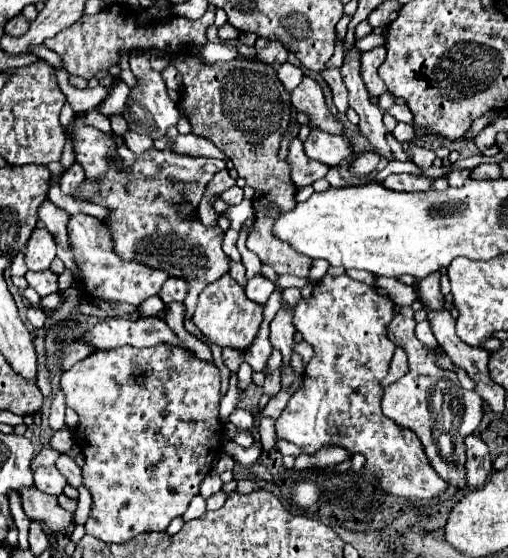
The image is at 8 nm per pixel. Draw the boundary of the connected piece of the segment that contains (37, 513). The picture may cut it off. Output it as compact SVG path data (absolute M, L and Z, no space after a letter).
M36 488L22 490L20 496L22 496L22 508L30 520L38 520L46 524L52 532L62 532L72 526L74 516L58 504L56 496L42 494Z

